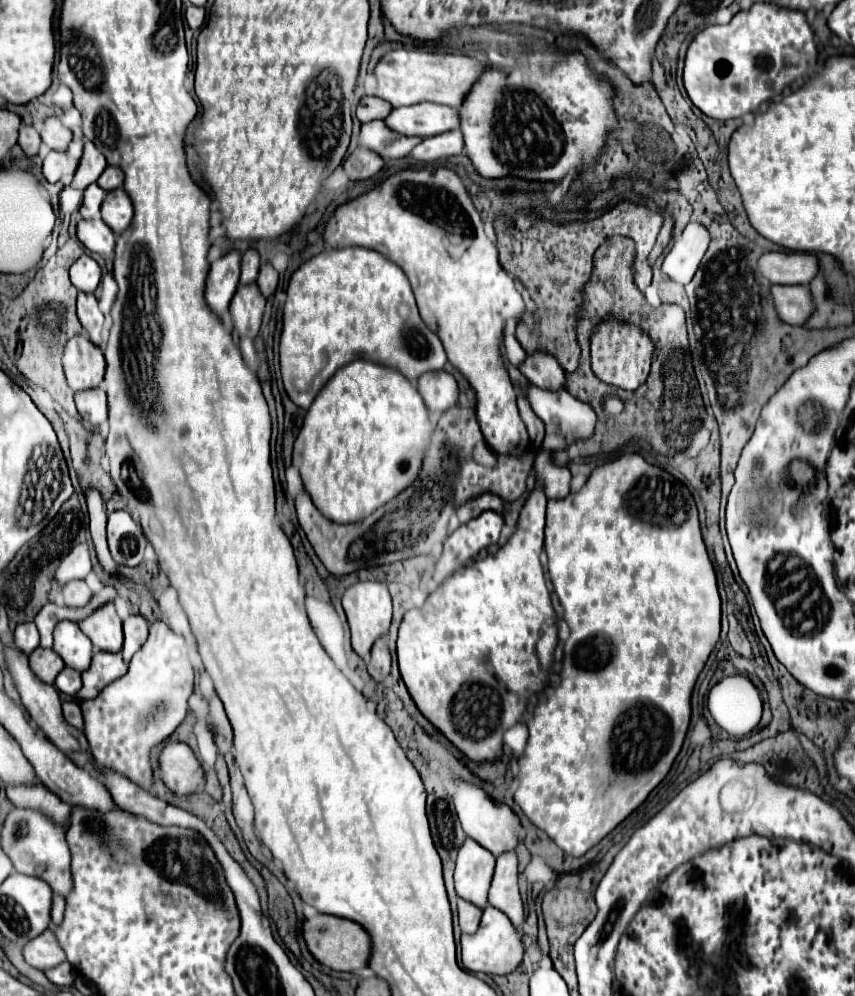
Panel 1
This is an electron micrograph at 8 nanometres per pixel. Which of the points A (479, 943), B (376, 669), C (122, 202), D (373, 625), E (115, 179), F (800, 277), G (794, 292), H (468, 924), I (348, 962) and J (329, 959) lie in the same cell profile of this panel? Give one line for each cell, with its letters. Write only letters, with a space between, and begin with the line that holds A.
A
B
C
D
E
F
G
H
I J

